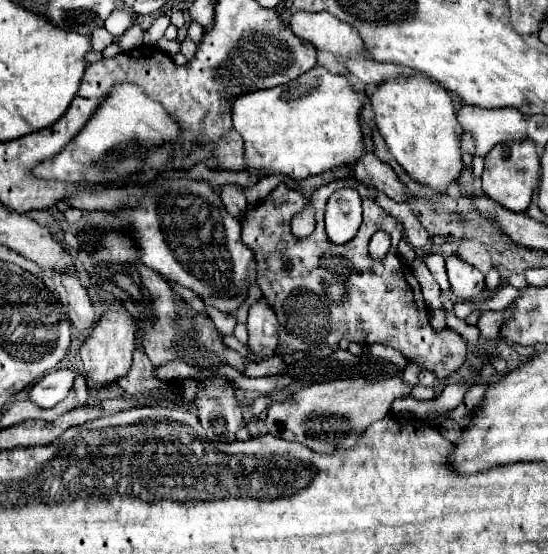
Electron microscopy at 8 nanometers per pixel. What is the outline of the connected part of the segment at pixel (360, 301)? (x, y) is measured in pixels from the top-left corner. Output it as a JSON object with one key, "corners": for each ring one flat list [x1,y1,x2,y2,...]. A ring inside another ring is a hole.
{"corners":[[355,178,335,180,333,192,341,188,355,188,363,200,363,224,355,238,341,246,329,242,323,218,317,214,311,236,295,238,291,234,291,218,303,210,305,200,301,194,287,188,281,192,273,190,243,216,243,242,255,252,259,288,279,320,277,352,291,354,311,346,335,346,343,338,357,344,387,344,399,350,405,358,415,360,421,368,433,372,437,378,447,378,463,366,467,342,449,328,439,334,431,328,429,308,425,306,419,284,397,256,403,224,381,210,381,206,375,202,373,188,369,188,369,198,367,186],[377,230,391,236,391,248,383,260,373,260,369,254,369,240],[331,280,347,286,349,294,343,304,329,304,327,296,323,294,321,286]]}

